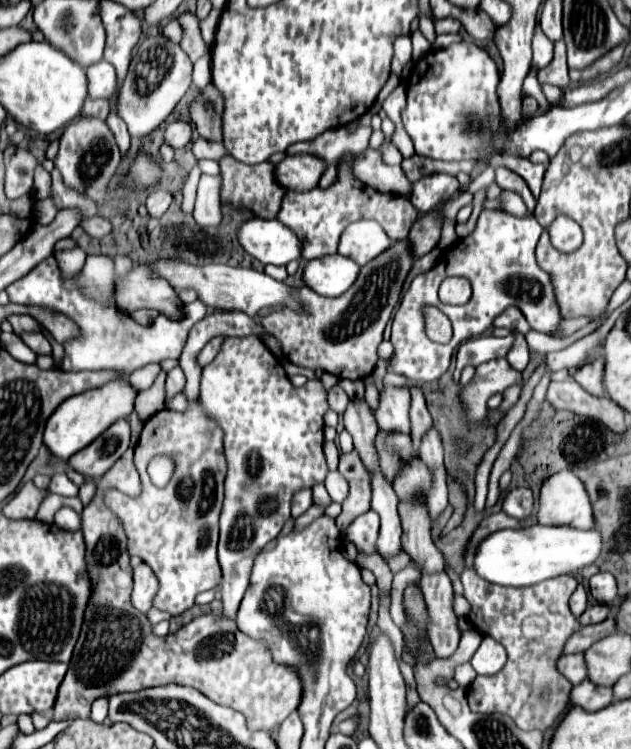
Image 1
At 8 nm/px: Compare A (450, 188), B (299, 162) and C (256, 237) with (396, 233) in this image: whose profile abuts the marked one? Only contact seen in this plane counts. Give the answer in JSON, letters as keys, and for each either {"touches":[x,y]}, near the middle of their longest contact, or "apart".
{"A":{"touches":[412,204]},"B":{"touches":[302,190]},"C":{"touches":[294,234]}}

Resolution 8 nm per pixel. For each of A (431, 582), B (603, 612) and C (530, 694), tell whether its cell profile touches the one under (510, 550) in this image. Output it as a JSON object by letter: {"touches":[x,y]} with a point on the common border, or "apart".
{"A":"apart","B":"apart","C":{"touches":[517,586]}}

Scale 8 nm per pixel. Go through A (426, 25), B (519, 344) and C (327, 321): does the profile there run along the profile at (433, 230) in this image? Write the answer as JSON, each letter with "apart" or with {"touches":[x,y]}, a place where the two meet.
{"A":"apart","B":"apart","C":{"touches":[408,249]}}

